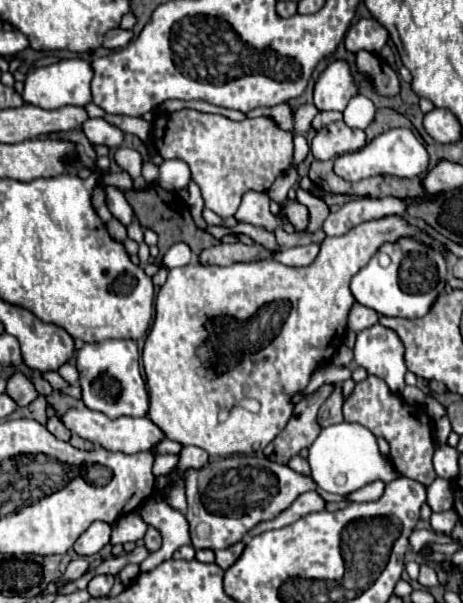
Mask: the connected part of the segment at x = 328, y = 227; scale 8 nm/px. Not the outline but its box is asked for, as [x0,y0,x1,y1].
[321,197,403,235]

